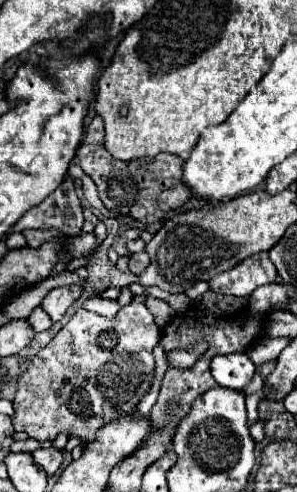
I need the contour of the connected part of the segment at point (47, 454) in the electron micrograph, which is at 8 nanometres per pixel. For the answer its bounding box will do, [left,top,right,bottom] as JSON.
[32,447,62,475]

